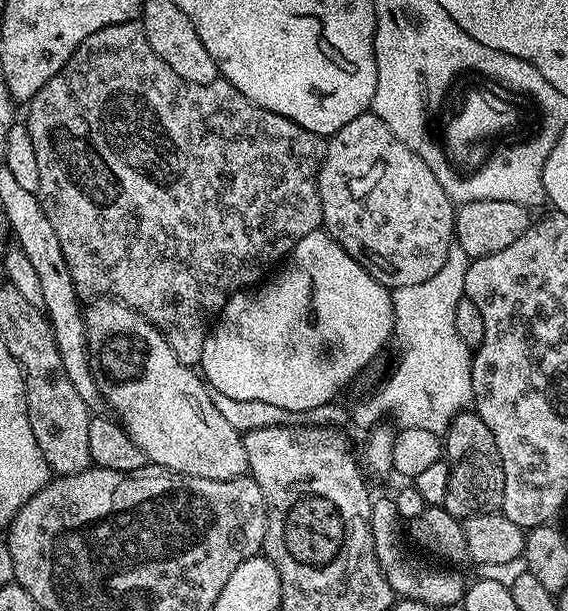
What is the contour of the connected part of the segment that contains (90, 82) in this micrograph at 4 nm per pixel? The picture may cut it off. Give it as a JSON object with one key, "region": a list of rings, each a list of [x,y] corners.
{"region":[[[138,19],[105,26],[101,30],[97,30],[97,34],[89,34],[89,38],[85,38],[85,42],[81,42],[81,46],[77,46],[77,50],[69,58],[69,62],[65,62],[65,66],[61,66],[61,70],[57,74],[53,74],[53,78],[49,78],[49,82],[45,82],[45,86],[41,86],[41,90],[31,99],[26,108],[25,123],[29,130],[29,138],[33,138],[33,150],[37,154],[37,163],[41,169],[41,186],[37,195],[45,210],[45,218],[49,218],[49,223],[53,226],[57,239],[61,241],[61,254],[65,254],[65,262],[69,266],[69,274],[73,278],[75,288],[84,297],[119,300],[141,313],[166,338],[173,354],[177,354],[180,364],[198,365],[203,344],[207,341],[207,333],[211,331],[219,313],[227,304],[227,299],[234,292],[241,292],[258,285],[280,261],[291,255],[297,242],[301,242],[301,238],[305,238],[305,234],[320,231],[323,223],[323,207],[319,197],[319,171],[323,165],[323,155],[327,153],[324,137],[305,130],[305,126],[297,126],[297,122],[293,122],[281,114],[273,114],[273,110],[265,110],[261,106],[249,102],[249,98],[245,98],[245,94],[241,94],[241,90],[237,90],[237,86],[233,86],[228,80],[220,78],[208,84],[185,82],[185,78],[181,78],[181,74],[169,70],[169,66],[165,66],[165,62],[161,62],[161,58],[157,58],[157,54],[153,54],[153,46],[149,46],[149,38],[145,38],[145,30]]]}

